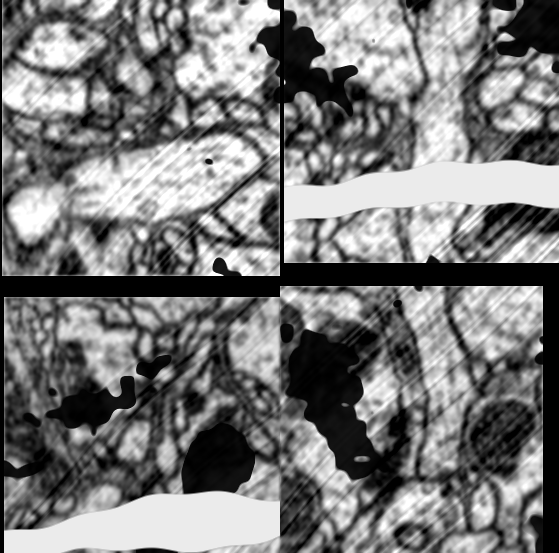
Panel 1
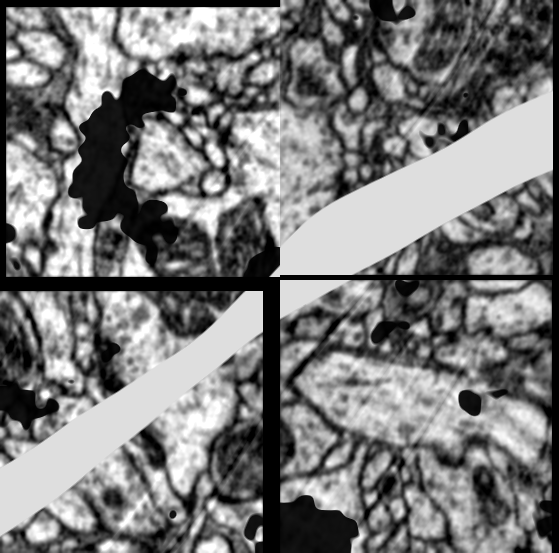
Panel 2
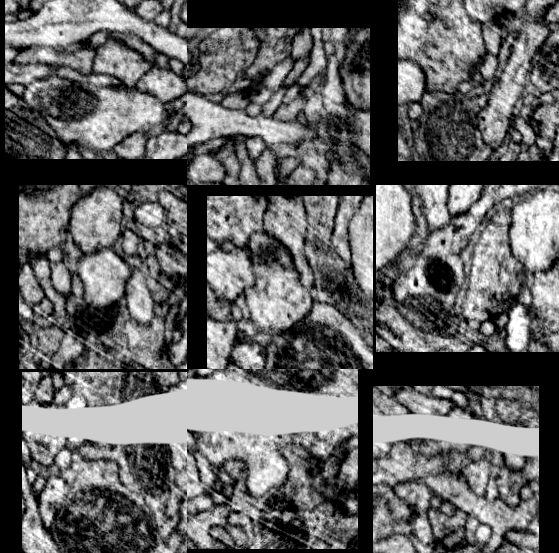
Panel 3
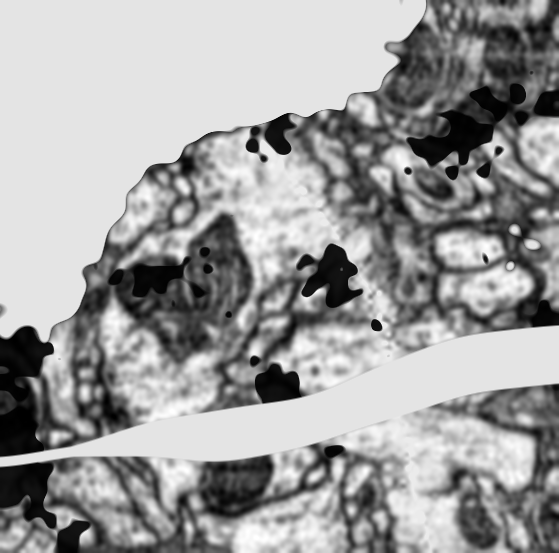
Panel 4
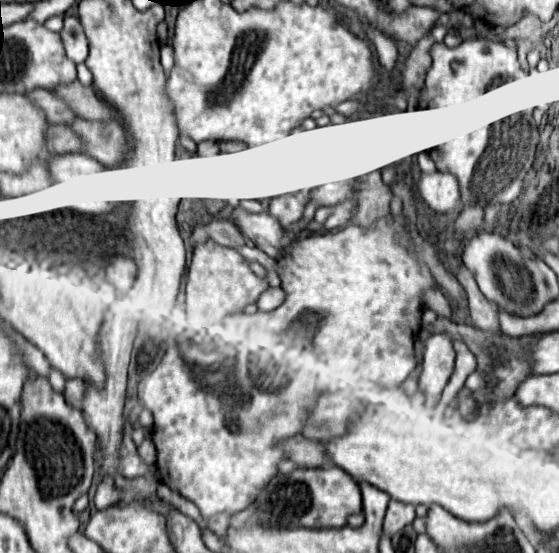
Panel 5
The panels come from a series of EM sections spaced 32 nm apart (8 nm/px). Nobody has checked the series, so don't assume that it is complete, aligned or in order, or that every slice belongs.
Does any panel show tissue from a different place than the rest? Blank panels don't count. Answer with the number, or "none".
3

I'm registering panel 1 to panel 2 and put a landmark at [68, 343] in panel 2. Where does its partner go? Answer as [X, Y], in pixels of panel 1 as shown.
[431, 429]

